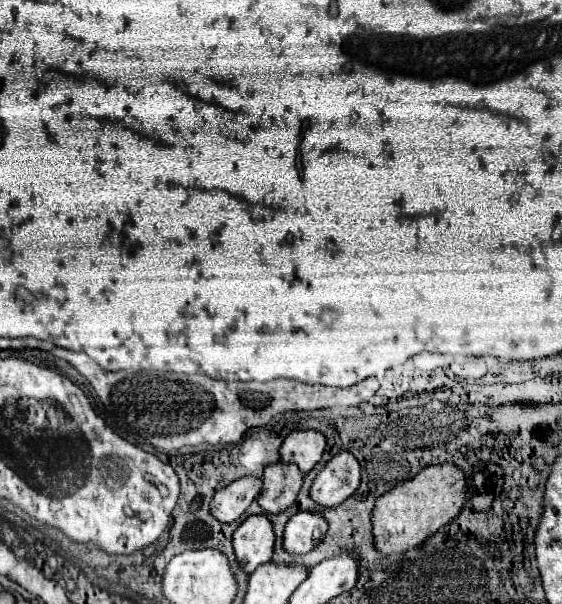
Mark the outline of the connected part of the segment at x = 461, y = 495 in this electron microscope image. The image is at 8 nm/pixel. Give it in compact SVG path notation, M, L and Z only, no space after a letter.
M454 463L424 467L414 479L384 493L374 507L374 541L380 553L406 553L434 535L440 527L452 523L466 507L468 479Z

